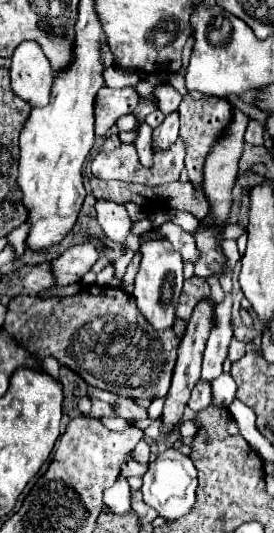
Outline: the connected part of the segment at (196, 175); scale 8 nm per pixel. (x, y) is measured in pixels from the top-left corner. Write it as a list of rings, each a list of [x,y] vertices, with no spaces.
[[[172,73],[170,75],[170,85],[182,95],[182,103],[180,103],[180,139],[184,141],[184,147],[186,147],[186,159],[184,159],[184,165],[186,165],[186,171],[190,173],[190,181],[192,185],[196,185],[196,189],[202,187],[202,165],[204,165],[204,157],[206,153],[210,151],[210,145],[222,135],[222,129],[230,123],[230,117],[232,117],[232,111],[234,107],[226,101],[226,99],[220,99],[220,97],[212,97],[212,99],[202,99],[202,101],[196,101],[190,97],[184,81],[180,81],[180,75],[178,73]]]

